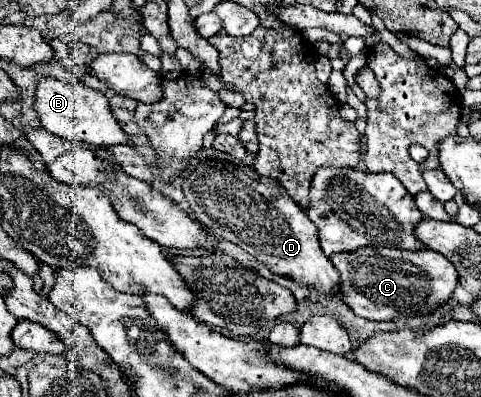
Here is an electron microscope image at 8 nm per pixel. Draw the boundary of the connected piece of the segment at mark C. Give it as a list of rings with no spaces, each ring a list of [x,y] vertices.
[[[359,248],[331,256],[333,266],[341,276],[339,296],[361,318],[389,320],[433,312],[445,304],[457,284],[455,266],[429,248],[399,250],[399,248]]]

